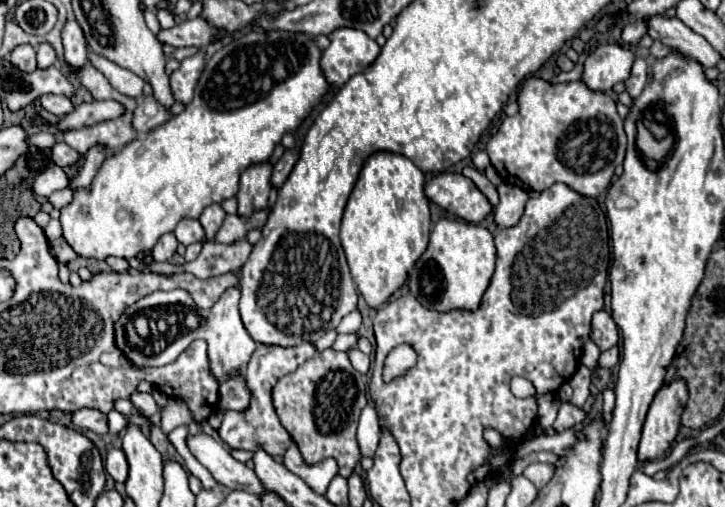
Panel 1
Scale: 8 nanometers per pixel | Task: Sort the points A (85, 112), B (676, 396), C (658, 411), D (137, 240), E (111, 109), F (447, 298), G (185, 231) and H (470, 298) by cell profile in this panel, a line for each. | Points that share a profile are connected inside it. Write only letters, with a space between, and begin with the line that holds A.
A E
B C
D
F H
G

